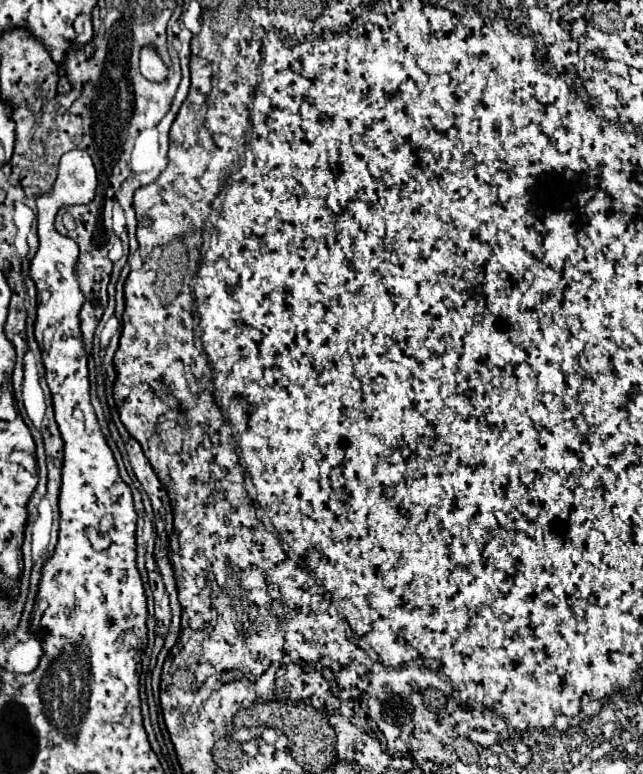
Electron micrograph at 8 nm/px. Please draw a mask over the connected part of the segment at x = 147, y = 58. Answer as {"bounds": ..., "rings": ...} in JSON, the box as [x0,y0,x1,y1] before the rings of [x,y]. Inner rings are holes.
{"bounds":[139,46,169,82],"rings":[[[145,46],[145,48],[141,50],[139,70],[141,70],[141,74],[143,74],[147,80],[151,80],[151,82],[163,82],[163,80],[167,80],[167,74],[169,74],[169,70],[167,70],[167,66],[163,64],[161,56],[155,52],[155,48],[149,48],[149,46]]]}

